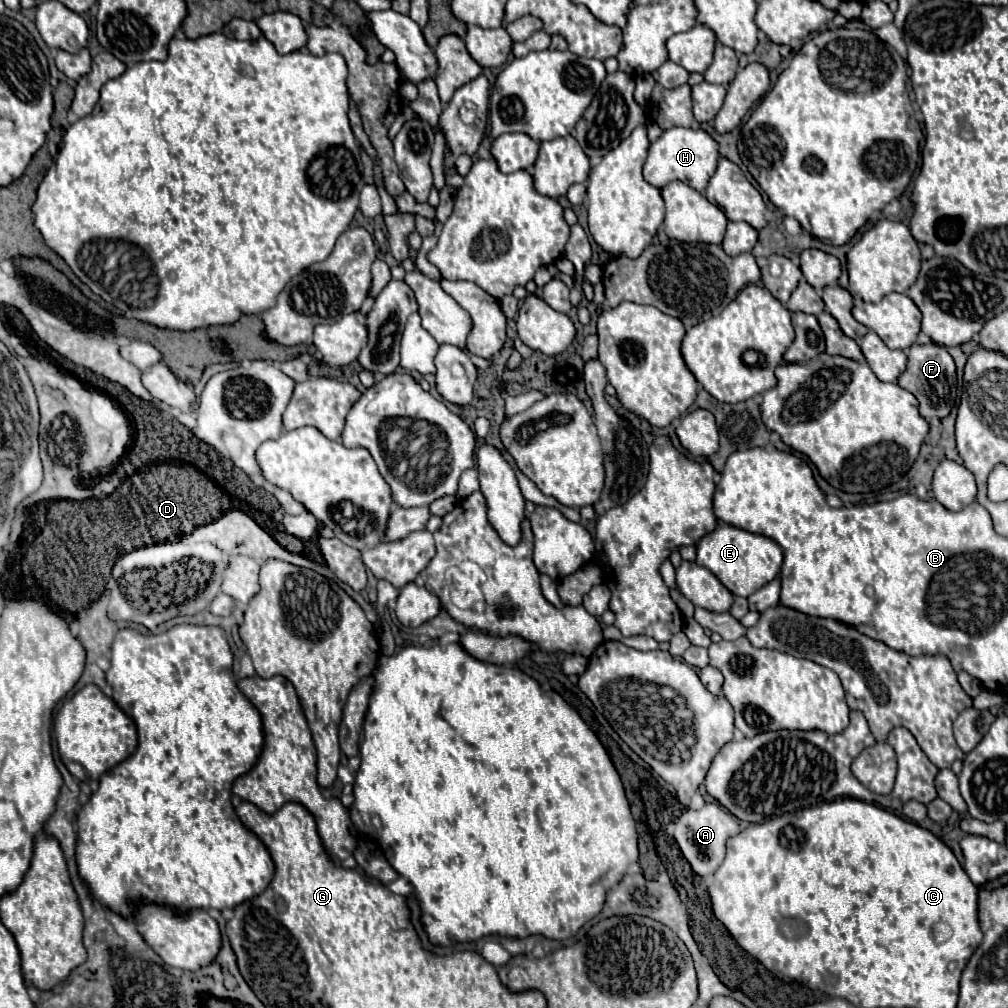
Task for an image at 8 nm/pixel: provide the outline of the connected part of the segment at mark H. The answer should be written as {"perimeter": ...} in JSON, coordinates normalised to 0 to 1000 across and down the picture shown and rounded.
{"perimeter":[[[665,127],[659,129],[657,135],[645,143],[643,157],[639,161],[639,179],[645,181],[649,187],[659,187],[663,181],[677,179],[685,183],[685,187],[696,190],[710,171],[712,159],[712,143],[698,131],[688,127]]]}

